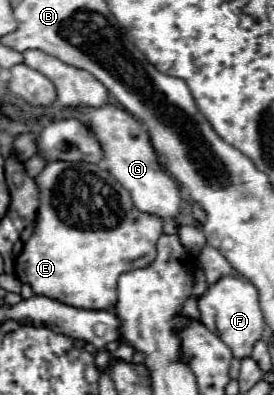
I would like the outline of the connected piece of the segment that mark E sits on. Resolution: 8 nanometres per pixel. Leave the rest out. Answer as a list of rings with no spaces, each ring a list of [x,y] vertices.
[[[50,161],[34,181],[40,191],[40,207],[36,213],[34,235],[16,257],[16,277],[22,283],[28,283],[34,295],[46,295],[80,309],[112,309],[116,305],[118,275],[154,261],[156,241],[162,235],[164,221],[138,211],[130,193],[108,171],[94,163]]]

